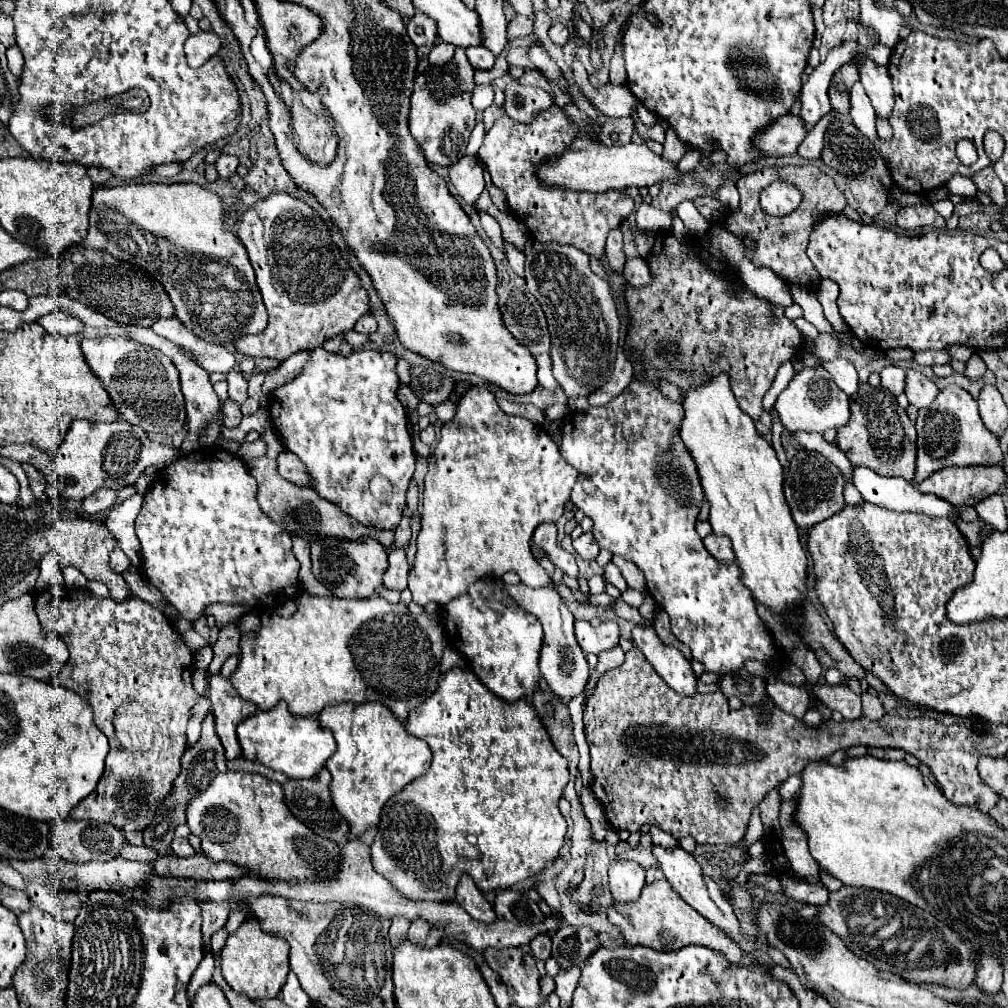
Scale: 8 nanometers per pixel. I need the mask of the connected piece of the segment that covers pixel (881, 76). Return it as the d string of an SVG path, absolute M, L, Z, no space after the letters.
M856 53L852 59L860 71L860 83L866 89L866 95L870 97L876 115L882 119L888 119L894 107L894 91L892 91L892 81L888 75L886 67L876 65L870 57Z

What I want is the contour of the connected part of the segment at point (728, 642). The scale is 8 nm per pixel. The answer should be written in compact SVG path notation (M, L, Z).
M634 381L610 403L602 405L602 407L588 407L586 413L570 413L564 419L564 429L562 429L562 443L560 443L560 453L562 457L580 473L578 477L578 485L574 485L572 489L572 501L574 505L584 511L586 517L590 517L594 521L594 537L598 541L598 545L614 555L620 555L632 563L636 563L636 567L644 573L646 577L646 587L648 593L654 595L654 599L664 607L664 611L670 615L672 621L672 633L676 635L678 641L682 641L684 645L690 647L692 657L696 661L700 661L704 665L704 669L708 673L730 673L734 669L740 669L748 659L756 659L768 665L774 665L778 661L778 649L774 647L774 641L768 633L768 629L764 627L764 623L760 621L758 613L756 613L756 605L754 605L754 597L752 593L746 589L746 585L742 583L742 571L738 569L736 563L720 563L714 557L710 557L710 553L704 549L702 539L698 537L698 533L694 531L696 527L696 517L704 499L702 487L698 485L698 473L694 469L694 461L690 461L690 455L686 453L686 449L682 449L682 439L678 437L678 421L682 421L682 407L670 399L666 399L654 385L634 385Z

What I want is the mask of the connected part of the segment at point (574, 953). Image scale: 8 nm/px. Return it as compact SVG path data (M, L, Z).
M564 927L552 935L552 957L562 969L582 967L598 947L600 941L590 927Z

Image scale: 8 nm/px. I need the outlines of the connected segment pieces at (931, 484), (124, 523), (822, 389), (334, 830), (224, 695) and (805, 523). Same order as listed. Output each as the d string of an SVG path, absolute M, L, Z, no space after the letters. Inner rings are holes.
M1004 465L946 467L918 483L920 493L934 493L952 505L976 505L1006 487Z
M132 495L124 503L116 503L104 517L104 527L114 537L118 549L122 549L134 567L140 565L140 541L134 533L134 521L142 507L142 495Z
M804 369L796 373L790 381L790 385L778 395L774 409L780 415L782 425L794 433L794 431L816 431L824 433L826 429L838 429L846 425L850 419L848 409L848 397L844 391L838 389L838 385L830 379L830 373L826 369Z
M322 769L312 779L300 779L300 781L290 779L284 785L284 801L286 801L288 809L292 811L292 815L298 817L302 823L306 823L314 833L328 837L336 843L342 843L346 839L346 833L348 833L348 825L346 825L346 821L342 821L342 817L338 817L338 813L330 801L330 791L328 791L330 779L332 777L330 777L328 769Z
M222 673L208 677L208 699L212 703L214 727L226 749L226 759L240 757L240 745L236 739L236 725L254 715L258 707L240 697L236 687Z
M800 449L792 457L792 463L788 465L788 473L784 479L784 495L786 495L786 501L790 505L796 525L806 531L810 529L810 525L816 525L816 521L824 521L836 515L846 505L842 497L844 483L846 481L834 463L830 463L826 457L822 457L816 451Z

